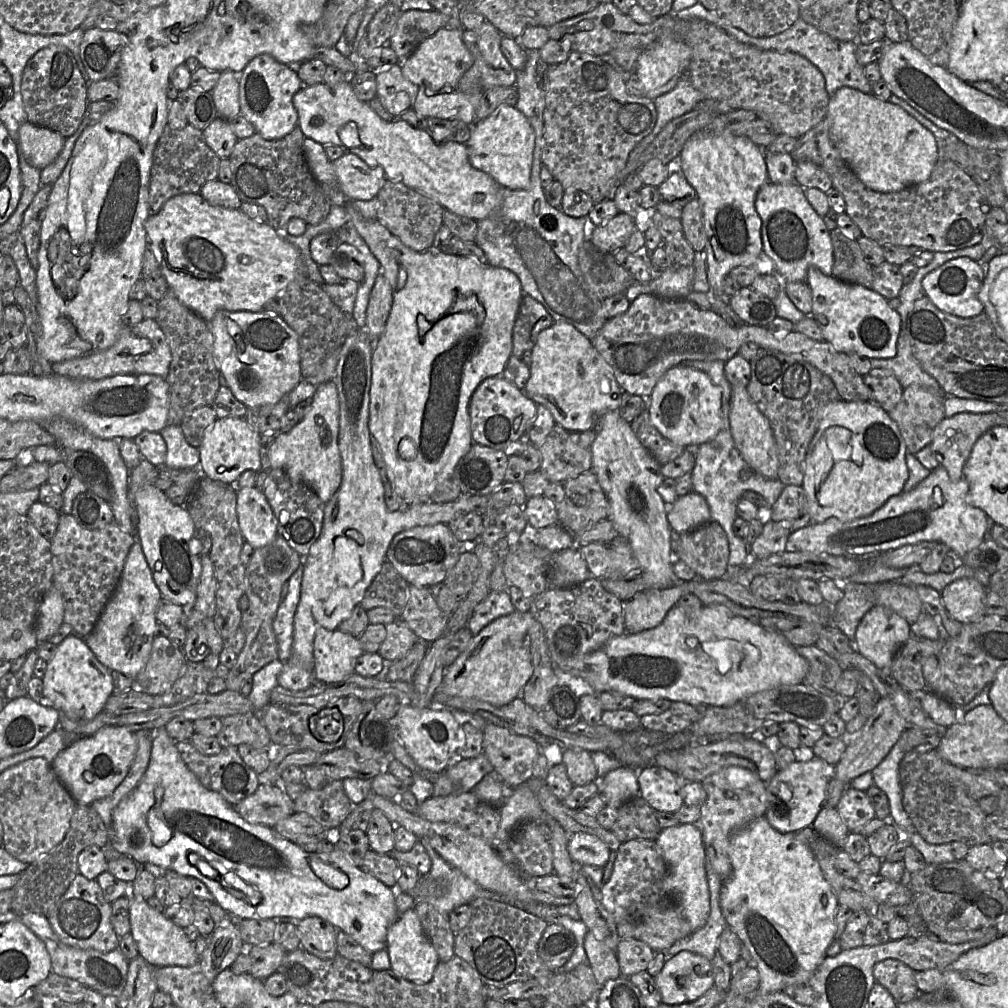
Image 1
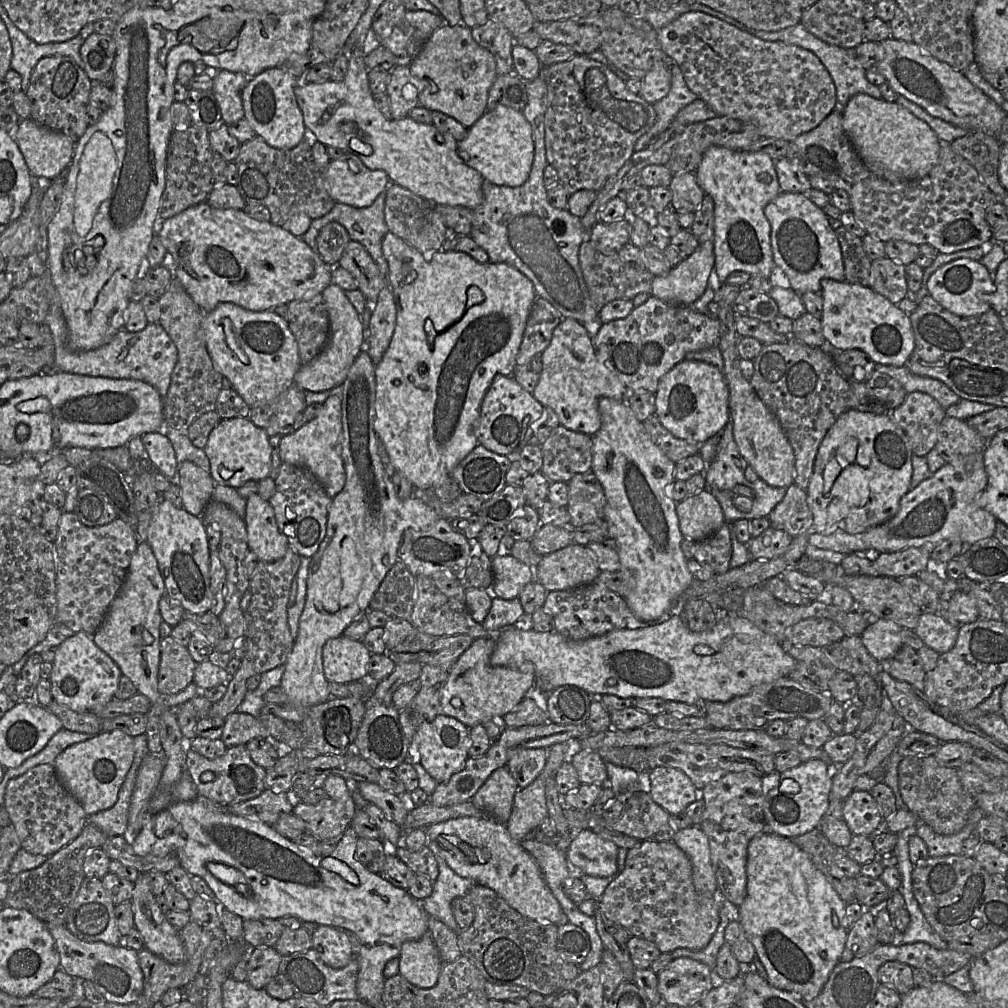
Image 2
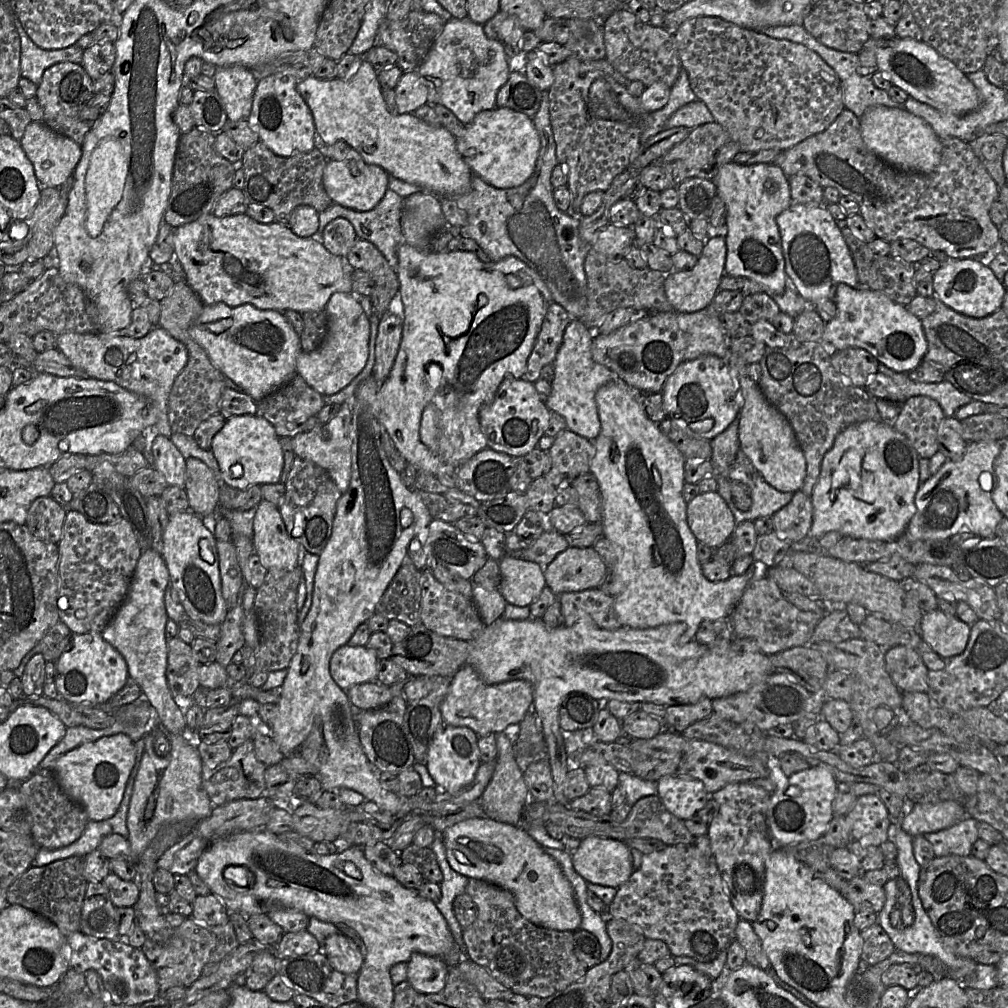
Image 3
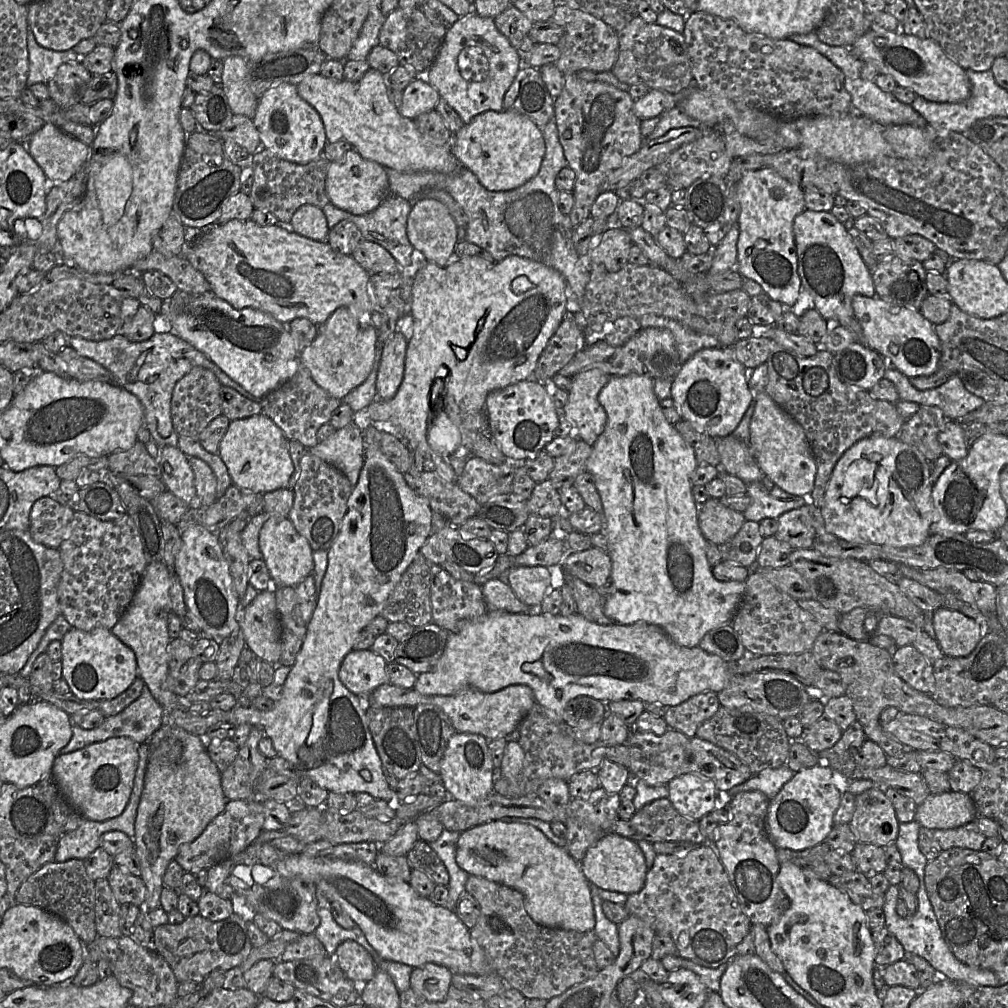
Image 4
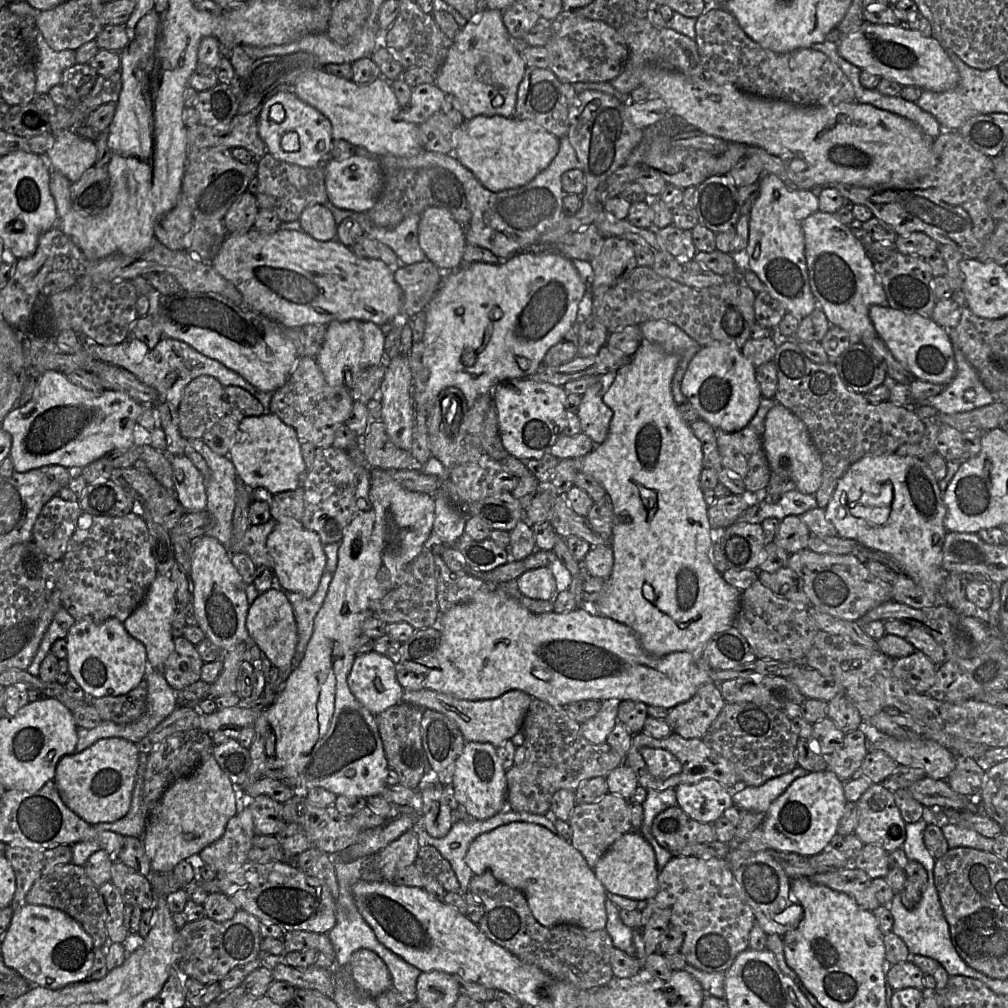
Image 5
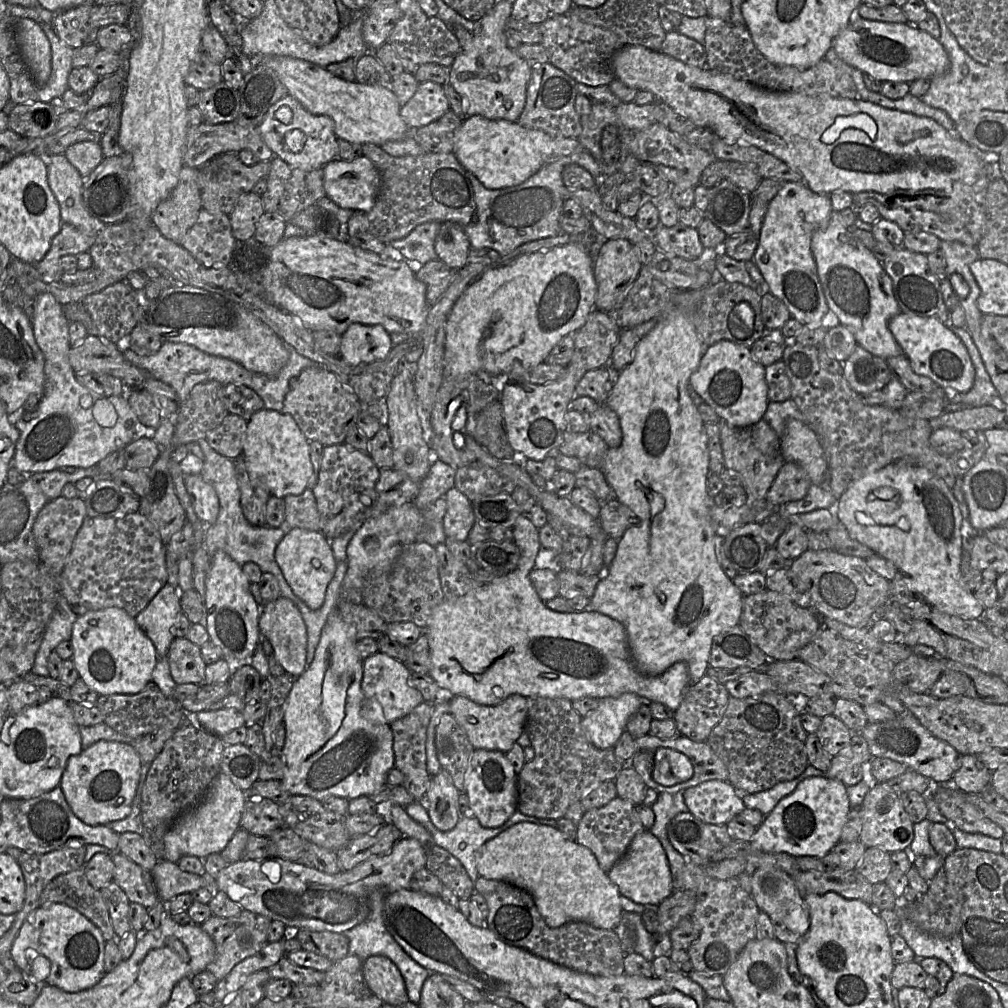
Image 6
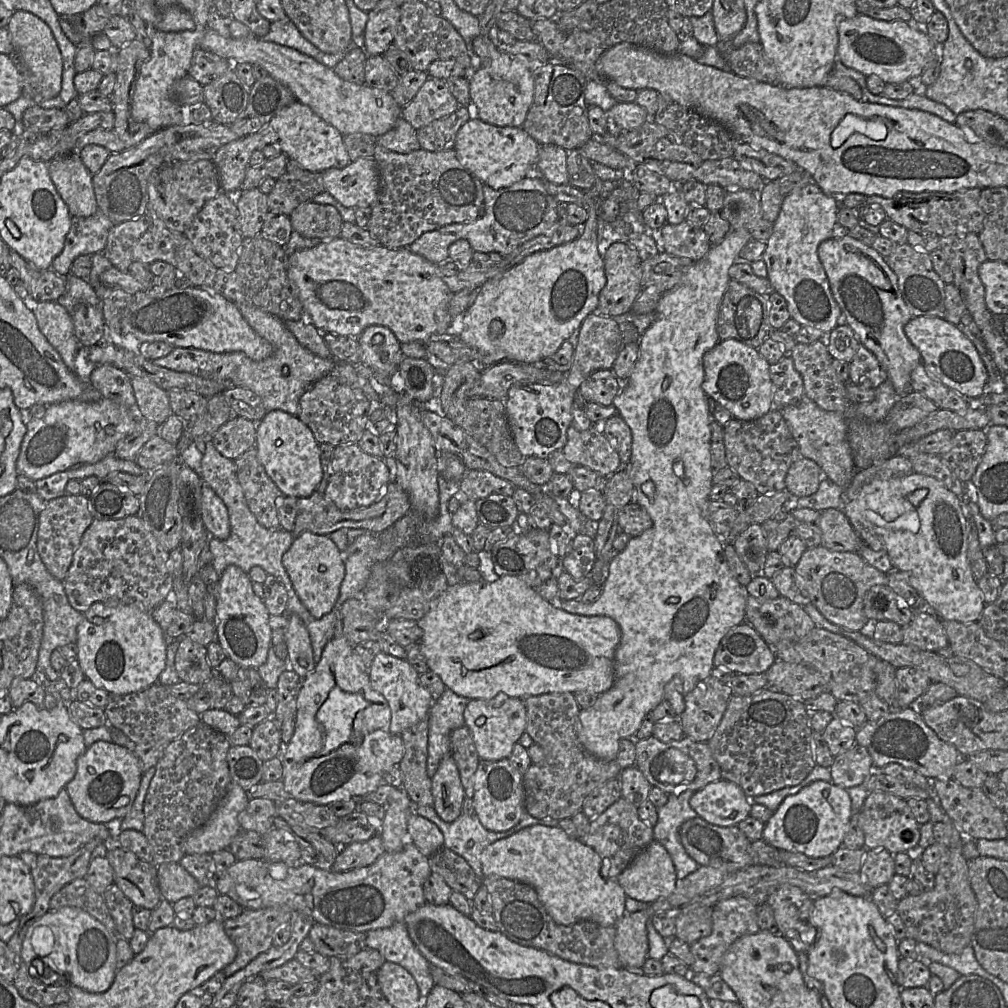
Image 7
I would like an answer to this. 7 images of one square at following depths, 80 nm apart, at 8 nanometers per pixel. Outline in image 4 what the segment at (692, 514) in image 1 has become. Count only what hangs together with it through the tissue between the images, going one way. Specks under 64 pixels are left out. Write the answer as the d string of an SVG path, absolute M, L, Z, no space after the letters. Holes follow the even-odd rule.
M711 497L698 505L699 528L709 544L720 546L728 542L746 521L742 512L725 506L718 498Z

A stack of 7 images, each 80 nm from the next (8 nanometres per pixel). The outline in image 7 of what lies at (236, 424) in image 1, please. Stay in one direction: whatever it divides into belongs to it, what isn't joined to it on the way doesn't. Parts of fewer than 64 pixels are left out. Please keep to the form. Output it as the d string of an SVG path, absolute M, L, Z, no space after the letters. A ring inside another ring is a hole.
M281 410L267 411L257 423L255 447L267 475L285 497L302 498L316 491L323 477L319 443L298 416Z

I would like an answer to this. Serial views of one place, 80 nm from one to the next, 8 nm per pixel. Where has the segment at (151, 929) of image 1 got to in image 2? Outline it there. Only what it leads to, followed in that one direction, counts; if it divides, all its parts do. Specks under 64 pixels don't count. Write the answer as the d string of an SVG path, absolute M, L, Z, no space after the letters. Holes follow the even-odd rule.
M140 873L130 900L134 927L140 932L144 947L172 964L185 960L185 947L179 930L161 912L148 883L147 873Z

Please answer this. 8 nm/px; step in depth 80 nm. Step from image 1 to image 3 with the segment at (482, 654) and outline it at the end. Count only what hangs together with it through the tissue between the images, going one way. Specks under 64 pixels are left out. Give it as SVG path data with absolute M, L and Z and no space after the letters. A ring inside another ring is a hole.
M463 665L450 679L449 689L441 703L445 724L468 727L479 737L506 734L525 717L533 703L533 687L527 680L488 684L470 665Z

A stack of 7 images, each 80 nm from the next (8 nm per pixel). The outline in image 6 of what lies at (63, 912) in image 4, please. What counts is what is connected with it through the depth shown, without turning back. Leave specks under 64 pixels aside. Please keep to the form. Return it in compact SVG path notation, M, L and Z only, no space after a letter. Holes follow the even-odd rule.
M84 867L54 878L43 890L40 906L63 904L89 919L102 933L104 940L117 940L108 908L101 892L91 886Z

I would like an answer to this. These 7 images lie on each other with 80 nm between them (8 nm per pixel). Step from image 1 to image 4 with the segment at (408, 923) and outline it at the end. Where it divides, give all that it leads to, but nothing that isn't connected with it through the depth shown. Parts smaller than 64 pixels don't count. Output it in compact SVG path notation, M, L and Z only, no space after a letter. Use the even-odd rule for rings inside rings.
M427 963L413 968L410 976L411 989L429 1002L440 1002L447 996L452 985L453 973L445 966Z

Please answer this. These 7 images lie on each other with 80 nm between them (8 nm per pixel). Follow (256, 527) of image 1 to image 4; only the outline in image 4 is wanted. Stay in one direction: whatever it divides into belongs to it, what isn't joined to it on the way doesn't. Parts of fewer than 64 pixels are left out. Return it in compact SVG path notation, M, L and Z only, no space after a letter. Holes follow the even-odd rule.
M270 515L259 533L259 547L270 575L277 587L296 586L313 574L313 552L305 537L297 532L293 523L282 516Z

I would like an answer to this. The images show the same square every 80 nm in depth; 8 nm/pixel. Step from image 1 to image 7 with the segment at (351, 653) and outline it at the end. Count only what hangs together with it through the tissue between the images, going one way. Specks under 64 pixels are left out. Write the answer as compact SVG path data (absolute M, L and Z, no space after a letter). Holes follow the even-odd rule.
M379 652L368 669L371 686L381 693L391 709L390 731L400 735L403 730L428 718L433 699L429 691L419 682L419 673L406 659Z

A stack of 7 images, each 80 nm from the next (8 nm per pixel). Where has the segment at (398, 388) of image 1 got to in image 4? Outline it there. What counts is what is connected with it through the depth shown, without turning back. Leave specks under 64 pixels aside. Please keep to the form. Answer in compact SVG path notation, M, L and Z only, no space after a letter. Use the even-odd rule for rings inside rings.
M513 255L513 256L508 256L505 259L503 259L502 261L498 262L498 263L490 263L478 256L465 256L465 257L461 257L461 258L453 258L452 261L446 265L446 266L439 266L436 263L433 262L428 262L425 261L422 263L421 267L418 269L416 275L415 275L415 279L414 279L414 283L413 283L413 289L412 289L412 303L411 303L411 311L410 314L413 317L413 333L411 338L408 340L408 345L407 345L407 351L406 351L406 357L405 357L405 370L404 370L404 377L402 380L402 383L397 391L397 393L395 394L395 396L392 399L389 400L382 400L380 398L376 398L374 401L372 401L366 408L365 408L365 417L368 417L369 419L371 419L372 421L385 421L385 423L391 423L394 427L397 427L397 435L395 435L396 437L401 437L401 439L406 443L407 447L409 448L409 451L411 449L419 449L421 452L423 452L427 457L429 456L429 450L430 447L434 450L438 450L438 449L442 449L442 446L444 444L444 440L449 436L449 432L451 432L452 435L452 425L454 425L454 427L458 430L459 434L460 434L460 445L457 447L456 450L459 450L461 446L464 446L466 449L468 449L470 451L470 453L478 458L481 458L487 462L493 463L493 464L502 464L507 460L517 460L517 459L508 459L505 455L503 455L503 453L500 451L500 449L498 448L494 437L492 436L491 433L491 429L490 429L490 425L489 425L489 420L485 411L485 403L486 403L486 399L487 396L489 395L489 393L491 393L494 390L500 389L500 388L504 388L508 385L511 384L515 384L521 381L535 381L534 377L533 377L533 372L536 368L537 365L537 361L541 355L541 353L543 352L543 350L545 349L549 339L553 336L553 334L555 333L555 331L557 330L557 328L559 327L567 309L566 309L566 303L567 303L567 296L566 296L566 282L563 278L563 276L556 271L555 269L548 267L542 263L527 259L527 258L523 258L517 255Z

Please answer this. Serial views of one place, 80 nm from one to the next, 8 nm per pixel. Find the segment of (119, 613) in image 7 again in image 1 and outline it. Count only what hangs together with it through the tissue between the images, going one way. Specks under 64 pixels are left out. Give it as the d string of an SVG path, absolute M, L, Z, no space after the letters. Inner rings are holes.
M68 636L57 646L42 679L46 704L75 721L93 719L113 693L112 671L97 659L85 639Z

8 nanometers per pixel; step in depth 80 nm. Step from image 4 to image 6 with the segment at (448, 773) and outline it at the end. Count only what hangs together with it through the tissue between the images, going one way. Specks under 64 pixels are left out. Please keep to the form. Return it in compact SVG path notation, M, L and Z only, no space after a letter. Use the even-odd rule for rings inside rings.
M475 749L465 772L464 792L468 796L472 816L483 827L500 827L517 810L517 773L504 753Z

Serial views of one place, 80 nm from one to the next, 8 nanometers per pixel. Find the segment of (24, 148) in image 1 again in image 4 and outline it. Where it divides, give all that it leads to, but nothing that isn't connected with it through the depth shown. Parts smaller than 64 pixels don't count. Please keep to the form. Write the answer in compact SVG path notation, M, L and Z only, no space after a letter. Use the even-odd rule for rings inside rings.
M45 123L25 143L28 153L50 182L66 182L85 167L90 146Z

